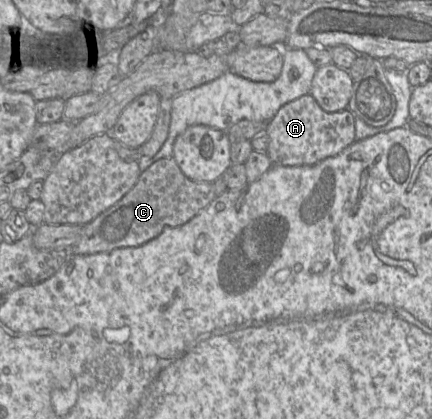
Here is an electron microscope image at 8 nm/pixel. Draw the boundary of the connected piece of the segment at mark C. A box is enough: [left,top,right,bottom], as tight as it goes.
[68,156,216,255]

